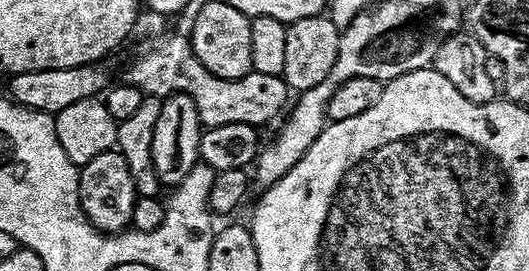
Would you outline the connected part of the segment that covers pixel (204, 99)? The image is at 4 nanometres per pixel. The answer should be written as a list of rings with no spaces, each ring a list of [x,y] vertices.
[[[186,34],[163,35],[160,39],[153,40],[128,65],[125,79],[126,82],[131,83],[133,86],[140,87],[144,95],[158,95],[160,97],[188,95],[193,97],[193,105],[197,105],[199,122],[204,128],[216,127],[217,125],[253,125],[256,129],[259,129],[262,128],[262,123],[277,118],[279,110],[283,106],[285,106],[284,108],[288,106],[287,95],[289,96],[289,88],[282,75],[257,73],[251,70],[248,75],[240,79],[217,77],[213,73],[209,73],[209,69],[205,69],[205,65],[201,65],[201,61],[197,61],[197,53],[193,53],[190,38]]]

